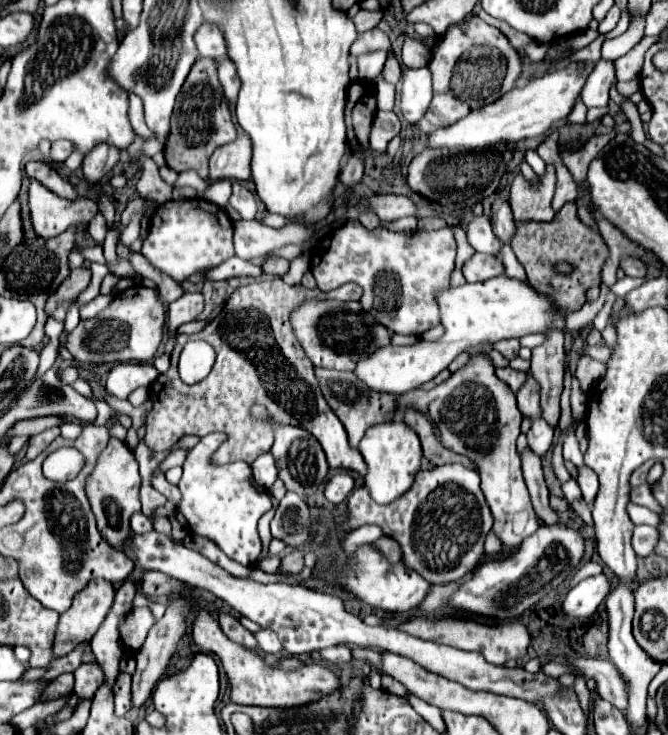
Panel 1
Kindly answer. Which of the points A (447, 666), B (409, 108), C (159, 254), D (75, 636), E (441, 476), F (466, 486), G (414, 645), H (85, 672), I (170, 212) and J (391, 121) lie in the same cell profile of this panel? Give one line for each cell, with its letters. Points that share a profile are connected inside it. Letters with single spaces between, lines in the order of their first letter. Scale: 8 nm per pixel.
A G
B
C I
D
E F
H
J

